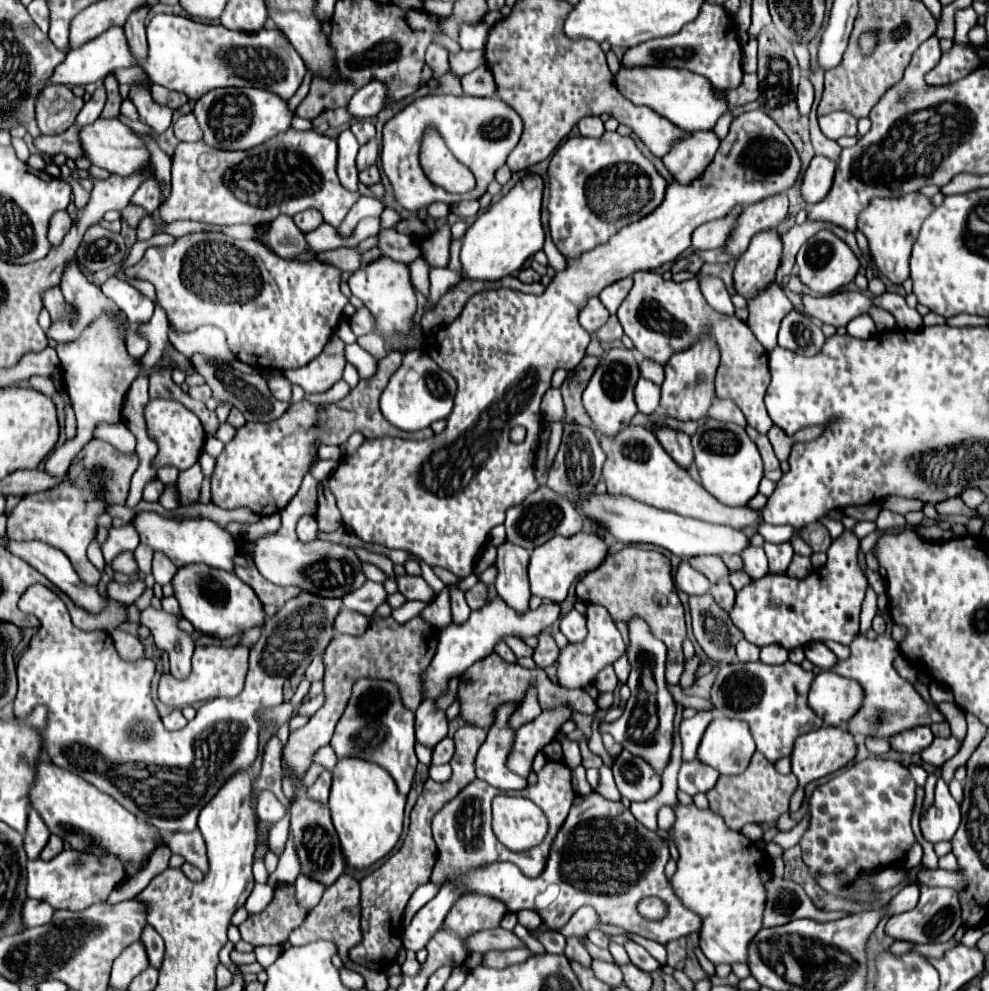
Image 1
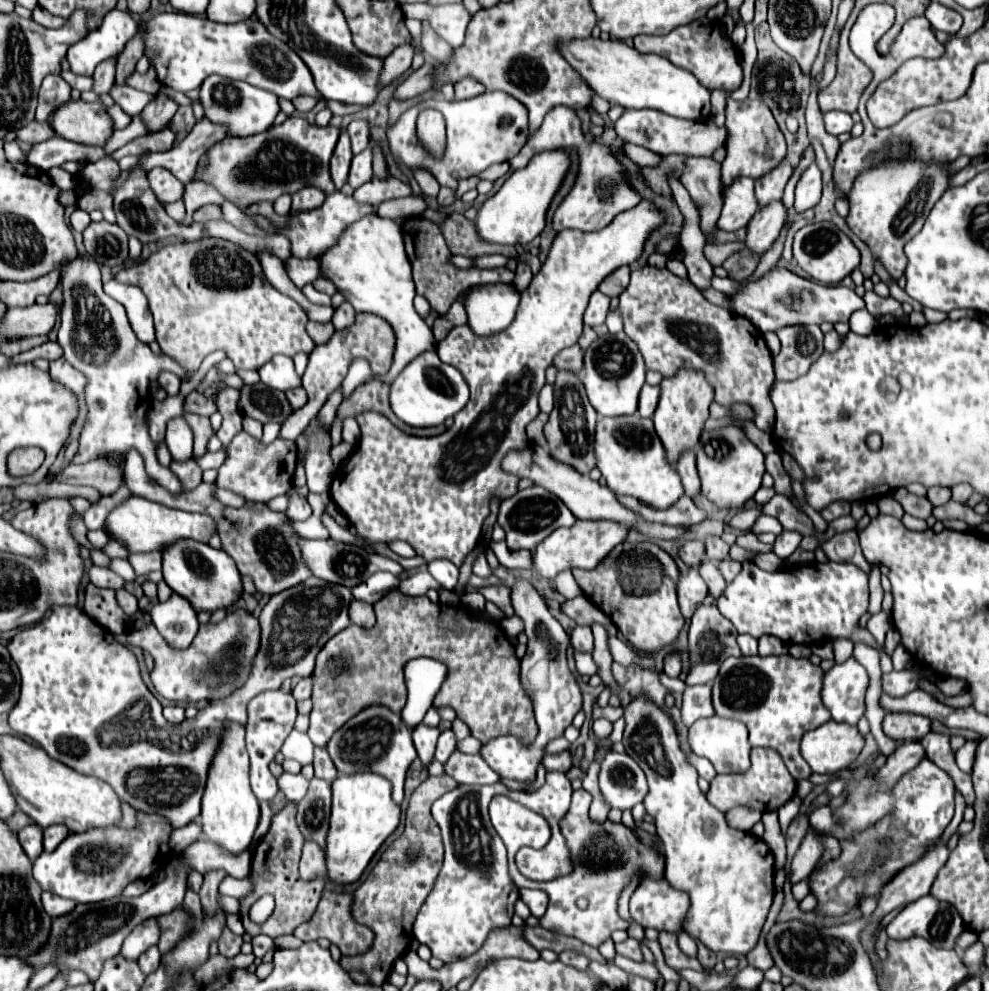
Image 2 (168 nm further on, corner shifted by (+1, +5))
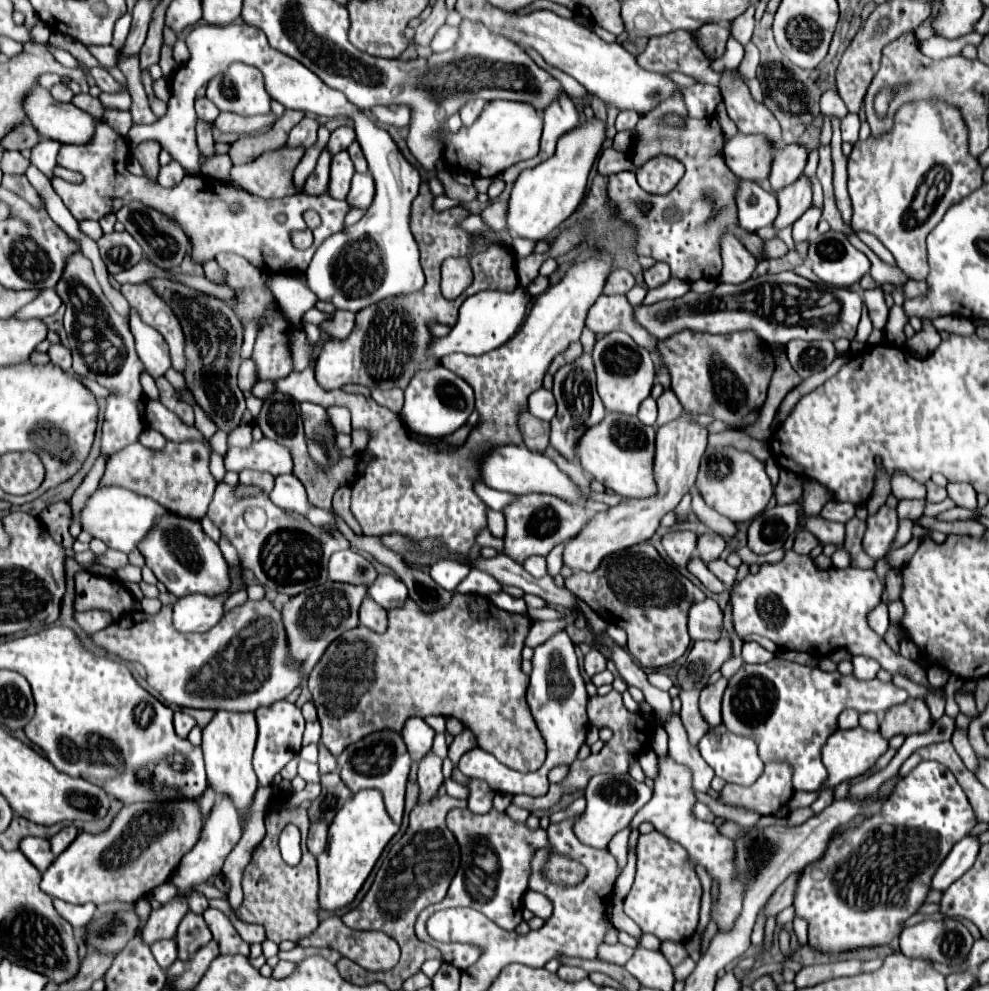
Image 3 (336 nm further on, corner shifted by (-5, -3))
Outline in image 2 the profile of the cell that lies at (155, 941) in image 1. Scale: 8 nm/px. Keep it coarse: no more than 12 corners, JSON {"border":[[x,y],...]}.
{"border":[[176,908],[156,918],[160,954],[176,946],[188,912]]}

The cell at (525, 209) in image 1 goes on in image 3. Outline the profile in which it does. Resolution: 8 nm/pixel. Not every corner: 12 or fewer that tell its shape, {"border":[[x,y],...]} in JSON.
{"border":[[606,122],[558,138],[556,154],[524,170],[508,232],[544,240],[582,202]]}

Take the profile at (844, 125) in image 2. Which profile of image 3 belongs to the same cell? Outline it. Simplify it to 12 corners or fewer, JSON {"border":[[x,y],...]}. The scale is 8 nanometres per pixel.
{"border":[[858,114],[842,118],[842,140],[856,144],[860,118]]}

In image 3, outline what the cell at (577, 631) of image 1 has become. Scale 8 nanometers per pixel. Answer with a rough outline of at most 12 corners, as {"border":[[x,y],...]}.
{"border":[[598,650],[584,658],[584,670],[592,678],[606,670],[606,658]]}

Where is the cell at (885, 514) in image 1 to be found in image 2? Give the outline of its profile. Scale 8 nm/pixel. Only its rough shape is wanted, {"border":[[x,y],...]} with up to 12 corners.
{"border":[[892,496],[880,498],[880,514],[904,516],[902,506]]}

